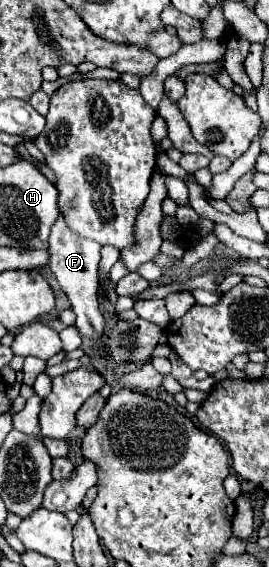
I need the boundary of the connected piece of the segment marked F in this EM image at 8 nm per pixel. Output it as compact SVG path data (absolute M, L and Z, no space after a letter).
M60 210L60 216L56 220L56 224L52 226L50 238L48 238L50 250L52 250L52 262L50 262L50 270L54 272L60 288L66 292L72 310L76 312L76 326L80 330L82 336L90 338L90 340L98 340L104 334L104 316L98 308L98 262L100 262L100 244L92 242L88 238L78 236L76 232L72 232L64 220L64 214Z

